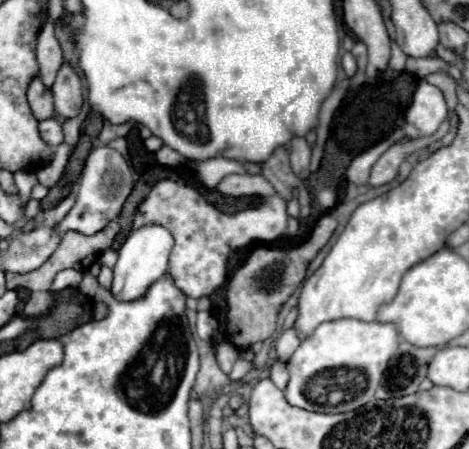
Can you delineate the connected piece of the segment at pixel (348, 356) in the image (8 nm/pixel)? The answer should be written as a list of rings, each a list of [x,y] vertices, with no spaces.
[[[336,320],[320,324],[288,360],[290,382],[286,386],[286,400],[292,406],[312,412],[350,412],[358,410],[370,400],[382,380],[390,356],[400,342],[394,324]]]

